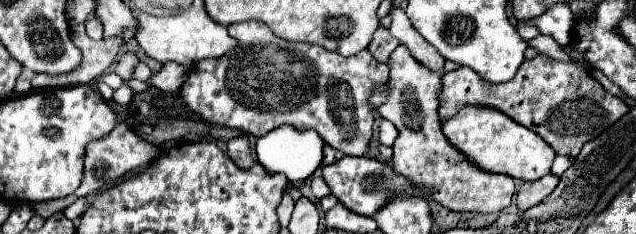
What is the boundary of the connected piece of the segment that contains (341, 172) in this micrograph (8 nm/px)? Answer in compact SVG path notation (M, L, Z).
M342 157L340 161L336 161L332 165L324 165L322 177L342 205L346 205L354 213L360 213L366 217L372 217L396 193L416 195L416 197L424 197L430 201L430 197L426 197L422 191L418 191L408 179L402 179L402 175L396 175L390 165L370 159L370 157Z

